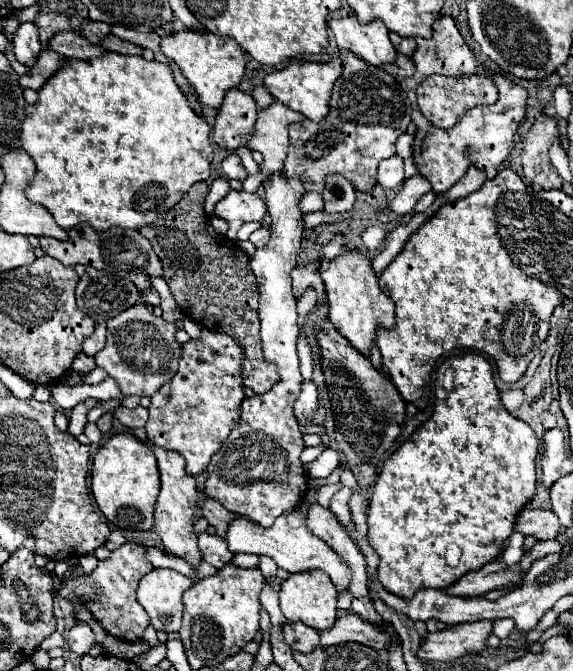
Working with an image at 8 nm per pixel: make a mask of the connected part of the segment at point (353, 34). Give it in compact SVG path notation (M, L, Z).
M348 15L328 21L328 27L340 49L352 51L370 65L382 65L396 57L396 49L388 39L388 29L380 19L364 25L354 15Z

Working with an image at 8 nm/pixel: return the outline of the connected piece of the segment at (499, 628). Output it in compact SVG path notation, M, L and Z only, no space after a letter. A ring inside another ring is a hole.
M503 618L497 619L496 624L493 624L493 633L500 639L505 639L515 627L513 619Z

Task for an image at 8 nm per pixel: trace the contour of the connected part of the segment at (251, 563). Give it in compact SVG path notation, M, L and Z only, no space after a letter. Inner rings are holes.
M236 554L232 560L231 563L234 563L234 565L238 565L242 568L253 568L258 567L259 561L258 556L254 554Z

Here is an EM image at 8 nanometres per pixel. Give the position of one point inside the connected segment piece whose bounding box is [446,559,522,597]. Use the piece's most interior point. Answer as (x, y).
(494, 575)

